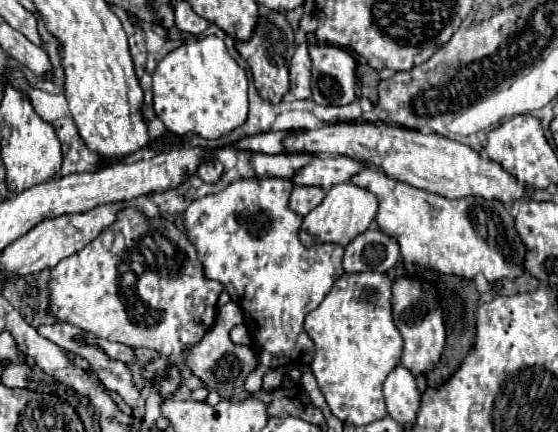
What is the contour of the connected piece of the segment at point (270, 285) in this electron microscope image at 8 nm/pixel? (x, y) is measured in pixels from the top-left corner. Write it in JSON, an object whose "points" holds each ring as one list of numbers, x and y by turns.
{"points":[[249,178,237,180,223,188,217,194,207,194,195,202,185,212,185,230,189,240,193,242,197,256,203,264,203,274,209,280,217,280,223,284,225,292,237,302,245,314,245,326,251,332,251,346,257,356,257,368,253,368,245,380,245,390,255,394,261,390,263,376,269,370,285,368,289,364,309,366,315,354,315,346,309,336,303,334,305,316,315,310,323,296,331,290,331,284,345,272,343,270,343,252,345,248,339,244,317,242,313,246,305,246,299,238,303,216,295,214,289,208,289,196,293,190,293,182,287,178]]}

